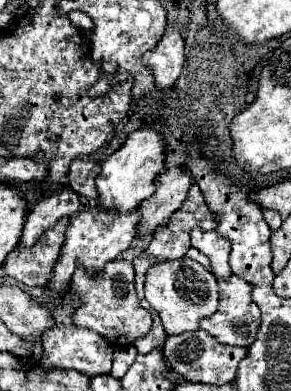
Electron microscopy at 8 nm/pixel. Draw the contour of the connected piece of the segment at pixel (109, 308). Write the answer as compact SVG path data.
M114 259L114 261L106 263L106 267L102 271L98 271L96 275L88 275L88 271L82 267L82 263L78 263L78 267L72 275L70 287L82 299L82 305L74 313L74 323L78 327L98 331L108 343L112 343L116 347L132 345L134 339L138 339L138 337L146 335L146 331L150 331L152 317L146 309L142 309L142 305L136 297L132 261Z

